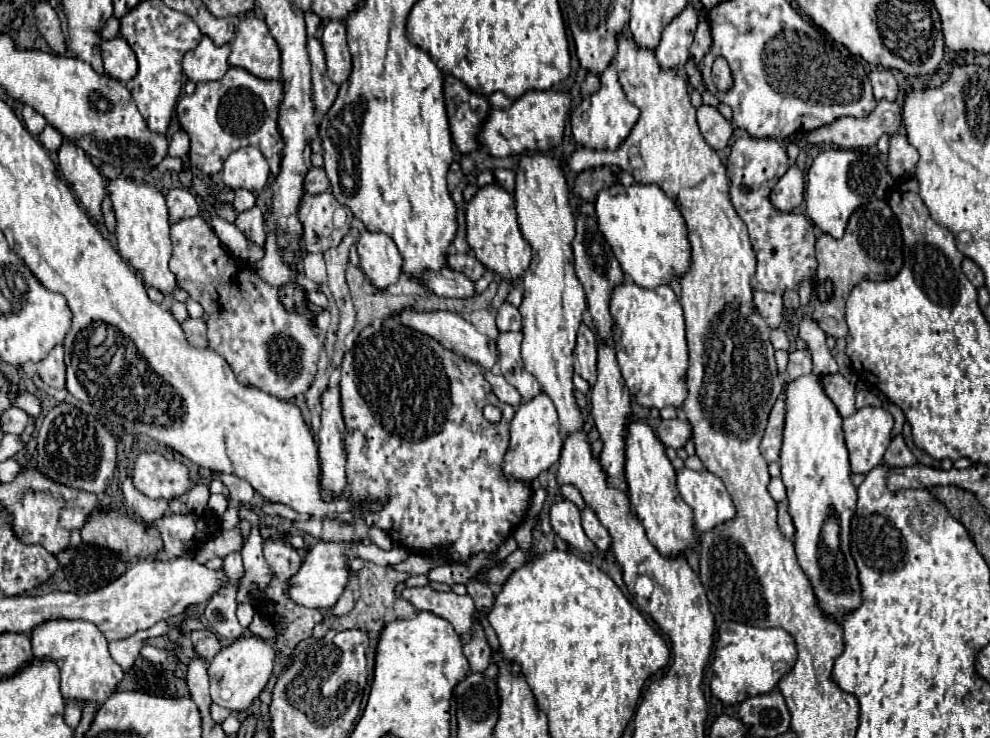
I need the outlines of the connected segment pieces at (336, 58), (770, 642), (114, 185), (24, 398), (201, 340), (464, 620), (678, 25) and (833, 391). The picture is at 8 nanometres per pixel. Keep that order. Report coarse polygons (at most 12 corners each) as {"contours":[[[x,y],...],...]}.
{"contours":[[[345,23],[325,25],[323,51],[333,83],[351,73]],[[723,621],[711,693],[725,705],[773,691],[793,669],[787,631]],[[101,165],[117,251],[143,283],[173,295],[165,197]],[[31,393],[17,395],[13,405],[27,411],[35,421],[41,401]],[[187,319],[185,337],[193,347],[207,347],[207,327],[201,319]],[[405,588],[419,611],[447,619],[459,635],[471,633],[471,595]],[[681,11],[665,27],[655,57],[661,69],[687,63],[697,11]],[[843,375],[821,385],[841,417],[855,411],[855,387]]]}

